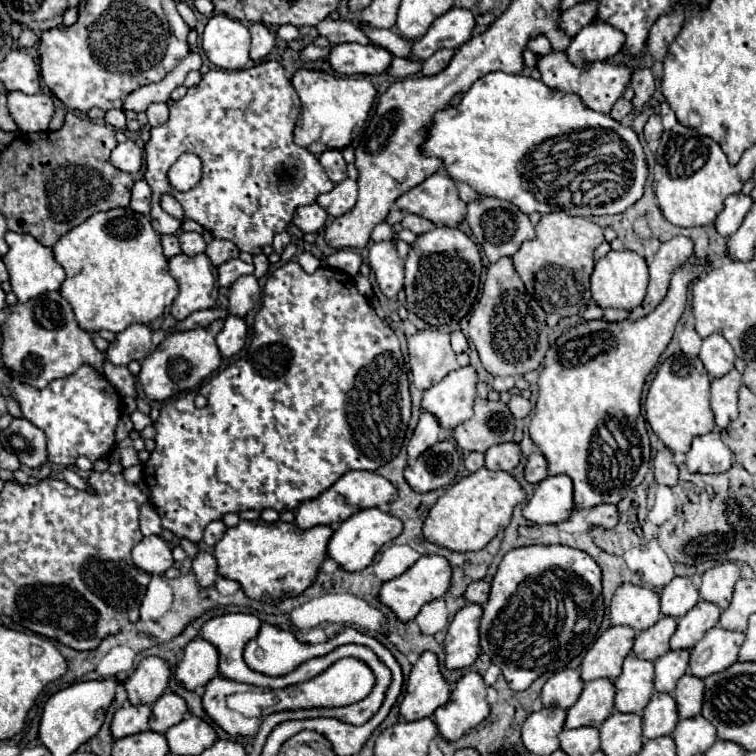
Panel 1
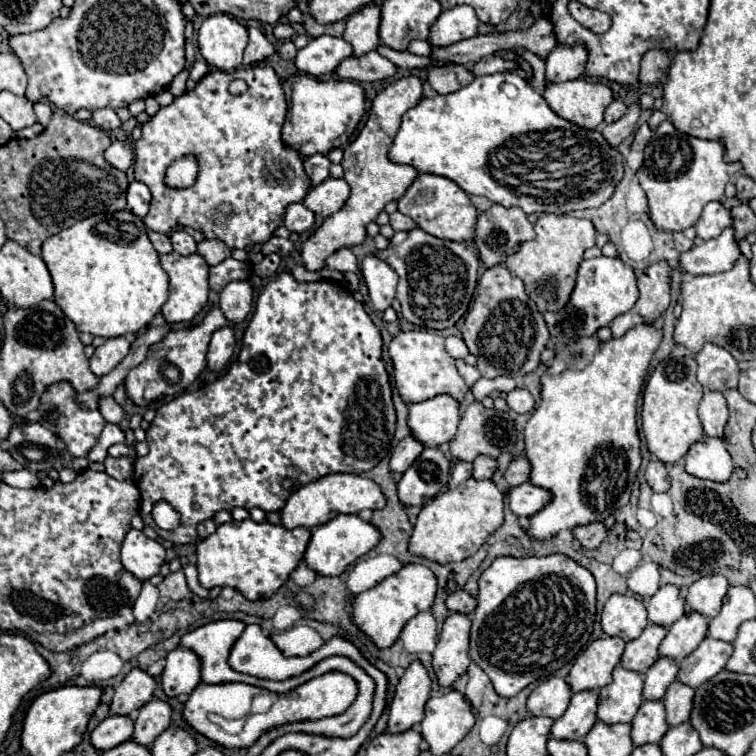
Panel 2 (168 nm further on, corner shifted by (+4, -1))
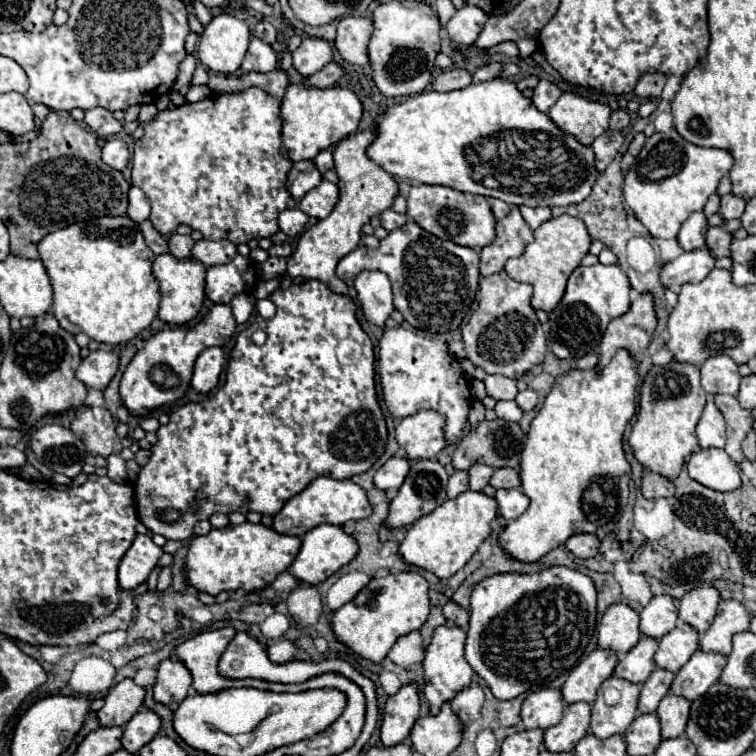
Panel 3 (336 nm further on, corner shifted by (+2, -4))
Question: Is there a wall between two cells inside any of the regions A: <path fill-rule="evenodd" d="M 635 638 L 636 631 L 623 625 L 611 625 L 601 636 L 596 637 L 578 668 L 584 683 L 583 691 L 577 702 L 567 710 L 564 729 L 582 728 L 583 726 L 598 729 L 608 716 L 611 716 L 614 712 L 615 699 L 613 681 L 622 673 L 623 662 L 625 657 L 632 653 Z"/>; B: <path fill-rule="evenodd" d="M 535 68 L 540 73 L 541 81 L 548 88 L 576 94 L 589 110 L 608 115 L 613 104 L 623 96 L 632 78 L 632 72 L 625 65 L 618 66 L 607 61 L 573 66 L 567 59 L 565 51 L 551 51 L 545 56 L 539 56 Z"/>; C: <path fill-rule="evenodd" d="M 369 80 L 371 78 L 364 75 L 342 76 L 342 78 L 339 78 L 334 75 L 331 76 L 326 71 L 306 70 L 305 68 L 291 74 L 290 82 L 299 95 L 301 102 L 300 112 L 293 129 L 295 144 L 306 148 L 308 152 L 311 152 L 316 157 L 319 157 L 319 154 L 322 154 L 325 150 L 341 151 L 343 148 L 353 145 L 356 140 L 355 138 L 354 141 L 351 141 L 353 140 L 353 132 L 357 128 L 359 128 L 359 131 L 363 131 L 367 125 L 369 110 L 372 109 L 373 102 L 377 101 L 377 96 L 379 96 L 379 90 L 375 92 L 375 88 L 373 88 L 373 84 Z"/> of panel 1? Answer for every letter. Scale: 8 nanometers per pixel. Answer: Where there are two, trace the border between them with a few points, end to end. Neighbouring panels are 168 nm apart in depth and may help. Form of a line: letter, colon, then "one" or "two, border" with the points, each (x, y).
A: two, border (612, 681), (606, 677), (598, 677), (584, 683)
B: one
C: one

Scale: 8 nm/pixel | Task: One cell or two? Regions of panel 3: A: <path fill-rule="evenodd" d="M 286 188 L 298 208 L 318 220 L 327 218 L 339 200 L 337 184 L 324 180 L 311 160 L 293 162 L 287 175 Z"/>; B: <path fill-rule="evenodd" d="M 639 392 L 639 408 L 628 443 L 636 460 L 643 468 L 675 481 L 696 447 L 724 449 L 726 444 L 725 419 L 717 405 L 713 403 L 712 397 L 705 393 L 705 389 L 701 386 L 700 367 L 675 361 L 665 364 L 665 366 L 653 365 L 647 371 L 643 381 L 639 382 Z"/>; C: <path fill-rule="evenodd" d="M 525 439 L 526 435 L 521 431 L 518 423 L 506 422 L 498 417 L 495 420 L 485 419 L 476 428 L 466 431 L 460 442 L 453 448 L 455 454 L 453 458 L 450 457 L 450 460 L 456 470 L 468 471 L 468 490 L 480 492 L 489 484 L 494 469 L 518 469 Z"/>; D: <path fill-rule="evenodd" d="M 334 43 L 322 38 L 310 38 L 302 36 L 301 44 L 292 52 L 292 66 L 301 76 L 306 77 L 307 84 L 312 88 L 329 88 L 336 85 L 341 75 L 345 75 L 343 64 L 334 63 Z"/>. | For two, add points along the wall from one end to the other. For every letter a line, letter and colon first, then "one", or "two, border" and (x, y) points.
A: two, border (323, 178), (310, 190), (296, 203)
B: two, border (708, 395), (705, 399), (705, 405), (700, 418), (695, 426), (698, 446)
C: two, border (493, 469), (485, 463), (474, 463), (467, 470)
D: two, border (332, 61), (329, 61), (306, 77)

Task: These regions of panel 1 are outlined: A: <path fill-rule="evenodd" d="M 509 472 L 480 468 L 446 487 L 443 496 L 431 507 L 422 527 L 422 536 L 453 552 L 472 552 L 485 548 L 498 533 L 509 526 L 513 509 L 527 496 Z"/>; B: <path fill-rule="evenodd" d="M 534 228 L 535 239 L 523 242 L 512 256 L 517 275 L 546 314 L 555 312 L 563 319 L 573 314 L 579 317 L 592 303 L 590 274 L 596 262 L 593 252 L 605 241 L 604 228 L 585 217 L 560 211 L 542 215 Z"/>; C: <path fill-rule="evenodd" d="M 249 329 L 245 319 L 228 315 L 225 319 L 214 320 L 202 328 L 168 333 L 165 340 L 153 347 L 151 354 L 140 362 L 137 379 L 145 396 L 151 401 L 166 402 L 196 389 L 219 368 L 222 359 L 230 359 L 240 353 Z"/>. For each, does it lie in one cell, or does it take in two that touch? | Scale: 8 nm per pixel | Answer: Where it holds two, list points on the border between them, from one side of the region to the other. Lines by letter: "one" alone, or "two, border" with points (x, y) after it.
A: one
B: one
C: two, border (224, 319), (222, 327), (215, 337), (215, 343), (222, 358)

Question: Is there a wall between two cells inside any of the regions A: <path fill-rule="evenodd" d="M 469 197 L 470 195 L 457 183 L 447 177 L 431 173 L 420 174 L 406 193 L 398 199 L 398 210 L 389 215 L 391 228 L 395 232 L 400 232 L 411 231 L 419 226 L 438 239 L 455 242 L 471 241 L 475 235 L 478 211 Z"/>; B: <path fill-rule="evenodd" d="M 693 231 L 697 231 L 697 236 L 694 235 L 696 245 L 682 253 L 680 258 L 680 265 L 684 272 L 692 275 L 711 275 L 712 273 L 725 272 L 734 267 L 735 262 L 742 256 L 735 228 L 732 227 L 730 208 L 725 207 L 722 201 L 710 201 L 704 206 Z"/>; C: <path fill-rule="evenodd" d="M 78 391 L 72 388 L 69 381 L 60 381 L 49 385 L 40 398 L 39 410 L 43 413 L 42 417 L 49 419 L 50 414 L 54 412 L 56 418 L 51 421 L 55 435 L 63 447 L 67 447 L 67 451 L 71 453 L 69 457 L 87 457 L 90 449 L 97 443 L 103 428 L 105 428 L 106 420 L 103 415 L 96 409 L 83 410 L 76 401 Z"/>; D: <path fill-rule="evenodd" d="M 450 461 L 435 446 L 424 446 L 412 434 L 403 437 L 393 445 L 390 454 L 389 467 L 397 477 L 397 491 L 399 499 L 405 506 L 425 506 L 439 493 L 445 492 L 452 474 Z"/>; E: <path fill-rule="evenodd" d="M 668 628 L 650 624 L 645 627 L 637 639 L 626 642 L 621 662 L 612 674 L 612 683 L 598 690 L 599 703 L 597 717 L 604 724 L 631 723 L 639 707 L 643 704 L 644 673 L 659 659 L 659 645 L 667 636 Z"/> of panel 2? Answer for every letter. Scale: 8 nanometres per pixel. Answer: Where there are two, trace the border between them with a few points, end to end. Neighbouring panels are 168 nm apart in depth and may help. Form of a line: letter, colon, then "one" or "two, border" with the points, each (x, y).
A: two, border (397, 210), (409, 216), (418, 225)
B: two, border (731, 226), (727, 226), (717, 236), (712, 238), (696, 239)
C: one
D: two, border (424, 446), (410, 465), (398, 476)
E: two, border (620, 664), (632, 670), (643, 674)

